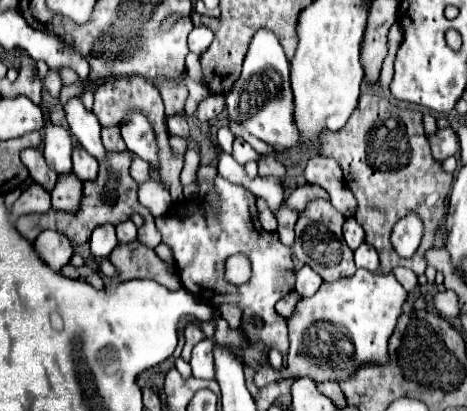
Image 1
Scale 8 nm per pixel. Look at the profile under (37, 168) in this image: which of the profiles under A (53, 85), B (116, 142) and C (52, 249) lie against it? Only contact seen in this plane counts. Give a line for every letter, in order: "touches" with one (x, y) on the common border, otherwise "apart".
A: apart
B: apart
C: apart

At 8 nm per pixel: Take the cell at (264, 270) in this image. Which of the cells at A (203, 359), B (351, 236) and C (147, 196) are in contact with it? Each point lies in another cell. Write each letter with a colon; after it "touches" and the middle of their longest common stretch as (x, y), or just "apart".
A: apart
B: apart
C: touches (161, 215)

